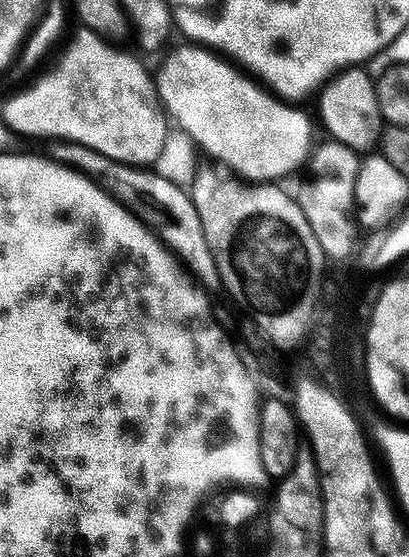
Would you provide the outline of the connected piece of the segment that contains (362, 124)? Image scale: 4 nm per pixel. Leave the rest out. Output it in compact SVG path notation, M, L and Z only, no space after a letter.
M345 67L329 77L319 89L321 95L321 121L330 138L355 151L369 149L378 144L383 130L383 118L377 102L374 78L368 77L361 67Z

